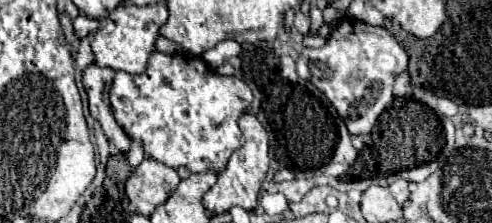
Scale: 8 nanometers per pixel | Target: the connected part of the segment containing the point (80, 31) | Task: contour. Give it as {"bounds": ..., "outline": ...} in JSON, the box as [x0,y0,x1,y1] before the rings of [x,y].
{"bounds":[73,16,97,38],"outline":[[[77,16],[73,20],[73,30],[75,30],[75,36],[77,38],[85,38],[89,32],[95,32],[97,28],[97,22],[93,18],[87,18],[87,16]]]}

